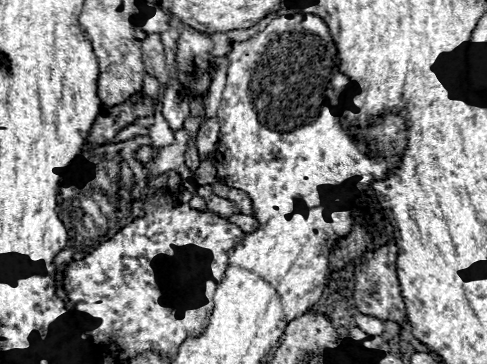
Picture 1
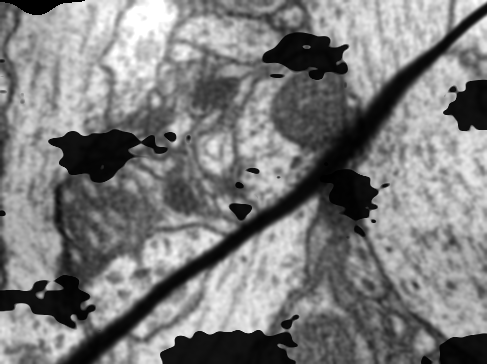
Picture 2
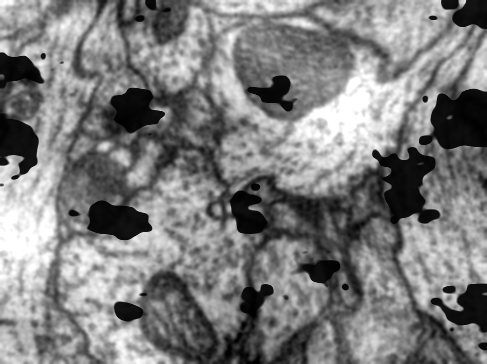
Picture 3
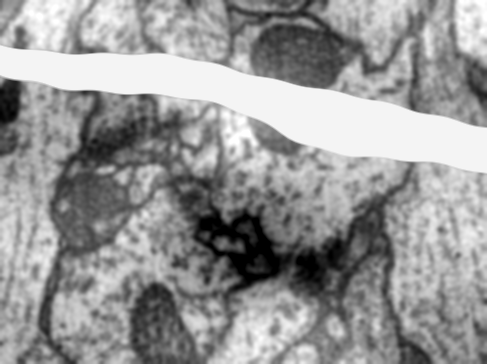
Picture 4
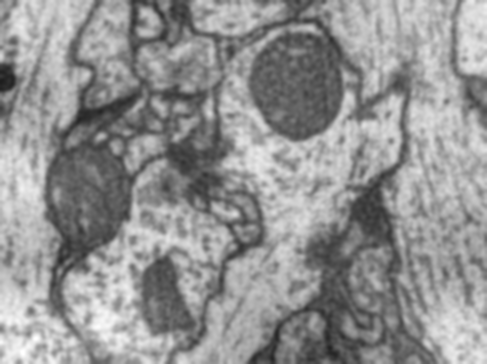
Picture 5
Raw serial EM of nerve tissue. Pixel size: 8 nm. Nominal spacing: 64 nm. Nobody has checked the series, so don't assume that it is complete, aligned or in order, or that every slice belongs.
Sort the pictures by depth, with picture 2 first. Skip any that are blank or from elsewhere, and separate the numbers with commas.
2, 1, 5, 4, 3

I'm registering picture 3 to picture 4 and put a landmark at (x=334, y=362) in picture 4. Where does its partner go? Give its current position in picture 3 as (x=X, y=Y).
(x=357, y=336)

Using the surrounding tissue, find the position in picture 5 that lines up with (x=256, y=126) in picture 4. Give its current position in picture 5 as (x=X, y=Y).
(x=265, y=111)

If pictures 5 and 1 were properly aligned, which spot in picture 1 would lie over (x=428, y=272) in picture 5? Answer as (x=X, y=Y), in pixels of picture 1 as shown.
(x=434, y=270)

